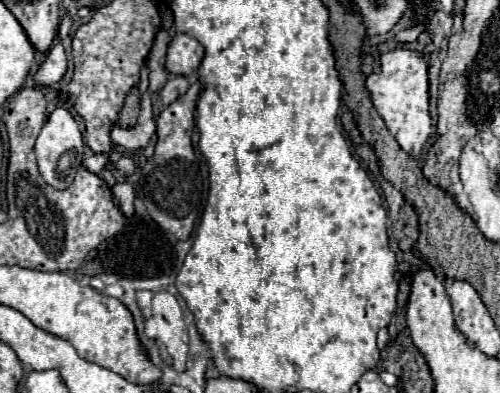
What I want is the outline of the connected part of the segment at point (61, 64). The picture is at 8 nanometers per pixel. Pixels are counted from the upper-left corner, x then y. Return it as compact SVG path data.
M56 44L48 52L48 56L46 56L44 64L40 66L40 70L36 72L34 80L42 86L50 86L50 84L58 82L64 76L64 72L66 72L66 54L64 54L62 44Z

